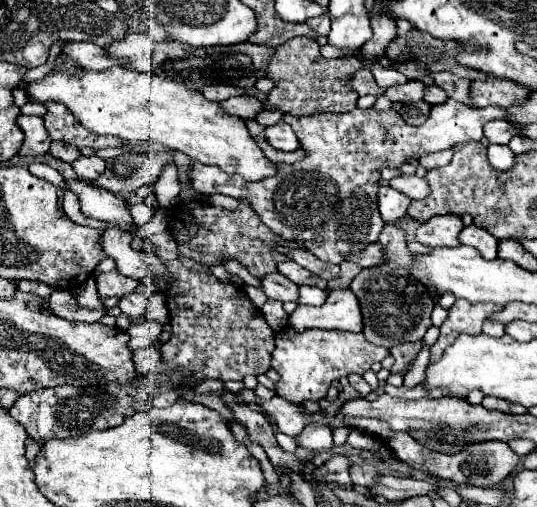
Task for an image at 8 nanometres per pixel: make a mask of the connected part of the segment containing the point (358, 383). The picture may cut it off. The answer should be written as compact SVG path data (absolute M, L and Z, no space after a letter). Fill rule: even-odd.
M350 375L350 377L348 377L348 381L350 381L350 385L352 385L352 387L362 395L362 397L370 395L370 391L372 391L372 389L370 389L370 385L368 385L360 375Z

